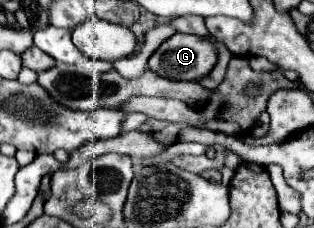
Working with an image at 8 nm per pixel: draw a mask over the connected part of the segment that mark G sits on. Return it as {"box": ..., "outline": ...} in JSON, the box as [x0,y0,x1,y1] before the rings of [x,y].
{"box":[148,33,218,79],"outline":[[[174,33],[166,39],[150,57],[148,67],[168,79],[196,79],[210,73],[218,61],[218,51],[214,41]]]}

